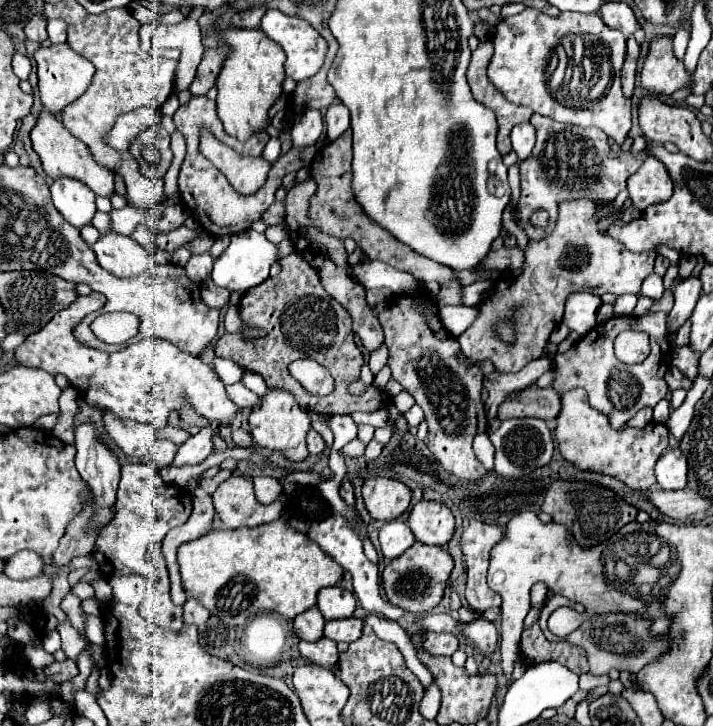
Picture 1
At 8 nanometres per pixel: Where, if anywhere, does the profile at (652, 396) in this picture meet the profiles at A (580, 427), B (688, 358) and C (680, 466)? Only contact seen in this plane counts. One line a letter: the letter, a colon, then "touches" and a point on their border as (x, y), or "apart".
A: touches (594, 408)
B: touches (671, 356)
C: apart

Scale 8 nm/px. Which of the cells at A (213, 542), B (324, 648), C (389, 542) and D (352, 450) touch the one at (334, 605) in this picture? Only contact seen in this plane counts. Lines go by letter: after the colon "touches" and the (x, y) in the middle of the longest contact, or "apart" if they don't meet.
A: touches (322, 589)
B: apart
C: apart
D: apart

